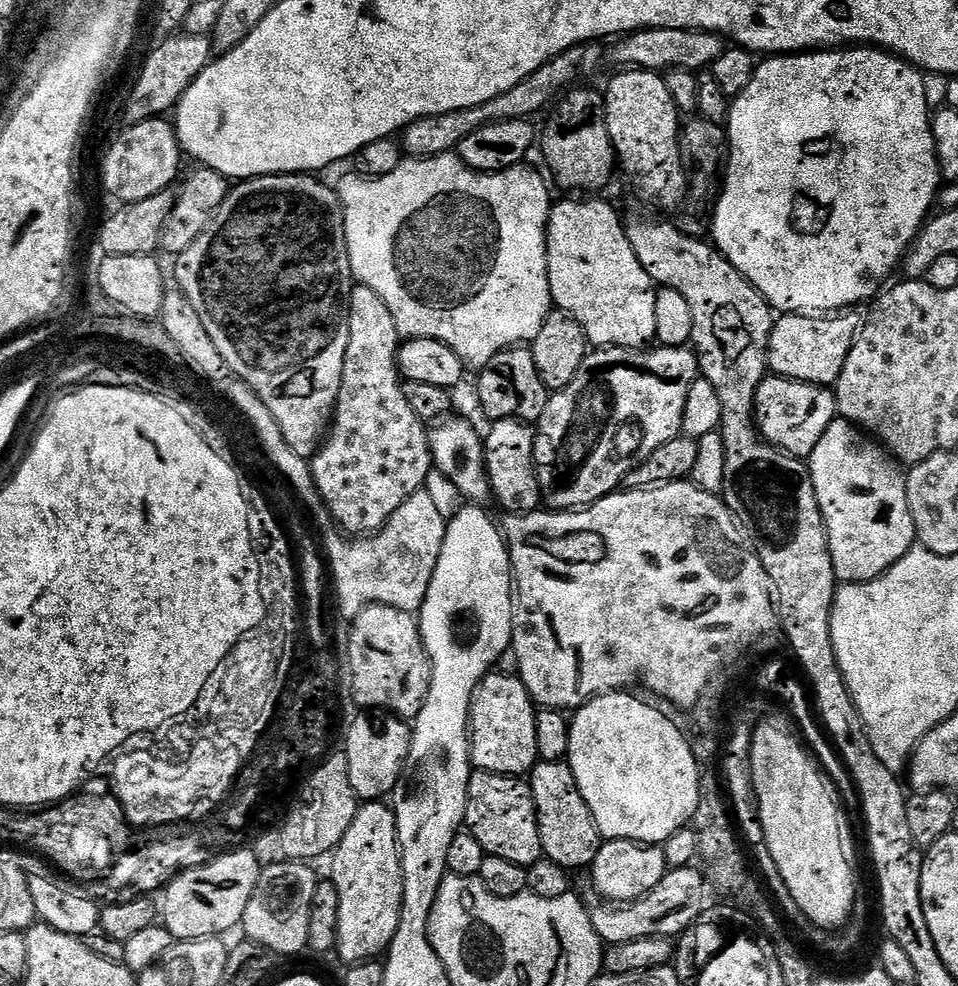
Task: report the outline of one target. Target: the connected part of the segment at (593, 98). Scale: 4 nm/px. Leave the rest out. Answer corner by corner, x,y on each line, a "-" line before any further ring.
580,86
565,91
551,109
552,117
545,122
544,128
542,124
538,148
539,151
544,151
544,160
552,171
551,179
554,184
556,179
557,186
568,191
565,193
600,194
611,182
612,171
617,171
616,151
610,142
606,126
603,95
599,91
591,92
588,88
578,87

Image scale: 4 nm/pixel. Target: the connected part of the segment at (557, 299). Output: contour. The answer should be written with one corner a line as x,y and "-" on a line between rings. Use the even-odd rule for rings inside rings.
564,198
561,202
553,203
552,212
548,215
548,285
552,291
552,303
564,315
574,318
574,322
578,322
578,326
582,326
582,330
586,334
589,345
595,346
597,349
606,348
635,348
644,350
655,341
656,331
654,330
654,298
656,297
657,285
653,284
650,274
646,274
646,270
642,270
642,262
638,262
638,254
634,254
634,246
630,246
630,238
628,237
628,229
625,221
620,221
620,216
616,213
616,208
606,201
600,200
604,198
586,198
584,202
576,202
574,198

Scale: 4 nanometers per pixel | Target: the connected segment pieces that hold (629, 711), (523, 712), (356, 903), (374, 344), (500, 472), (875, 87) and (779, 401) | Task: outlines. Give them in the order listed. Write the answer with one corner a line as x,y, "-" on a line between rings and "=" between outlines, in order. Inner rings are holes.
613,690
603,694
597,694
586,704
581,704
575,709
570,723
570,746
566,763
572,767
574,778
578,782
578,790
582,790
582,798
586,798
586,806
591,810
594,822
598,826
601,837
609,840
634,840
638,844
651,844
653,846
663,845
679,828
687,828
695,821
698,802
700,801
700,767
696,765
696,754
693,745
687,735
675,723
673,717
667,716
659,707
647,704
636,696
631,696
628,690
=
500,670
493,671
474,690
472,712
468,715
470,733
470,759
481,772
493,772
503,776
523,777
531,773
540,760
538,754
538,730
536,726
537,705
528,692
528,687
520,681
519,675
503,676
=
364,802
356,809
354,822
350,822
350,830
342,838
342,842
331,853
332,885
338,890
338,936
336,938
335,955
345,960
345,965
363,964
365,960
383,957
392,945
394,934
398,930
398,922
402,914
402,894
404,879
402,878
402,862
400,861
400,839
396,829
396,814
384,802
=
363,286
353,287
351,294
348,296
350,302
350,342
346,342
346,362
342,362
342,386
338,390
338,398
336,399
336,410
332,417
330,431
327,433
326,439
321,443
315,456
311,457
310,463
313,472
314,486
323,500
323,507
326,512
336,519
335,527
340,532
347,534
352,538
369,537
373,533
377,533
385,523
390,519
396,510
411,495
420,489
423,489
427,475
433,470
432,451
428,446
429,429
423,420
416,416
414,410
407,405
406,394
404,393
404,385
400,375
400,367
396,364
396,356
400,352
402,337
398,326
394,322
394,314
390,314
390,306
386,306
386,302
382,302
382,298
378,298
378,294
374,294
374,290
=
494,420
483,433
484,468
488,471
488,485
492,488
492,500
500,503
505,513
534,512
541,507
540,483
534,466
534,442
536,429
518,420
=
871,46
776,54
765,60
768,60
765,64
764,61
757,63
752,81
740,96
731,101
728,110
726,167
722,172
720,199
712,213
710,236
720,253
763,294
777,313
840,314
855,309
852,307
863,300
871,301
893,279
892,271
901,267
909,248
933,211
932,204
934,208
940,195
942,177
932,133
932,116
926,102
925,73
899,56
=
775,374
765,375
754,398
754,419
761,438
789,456
806,458
818,446
826,426
838,419
836,393
822,384
807,384

